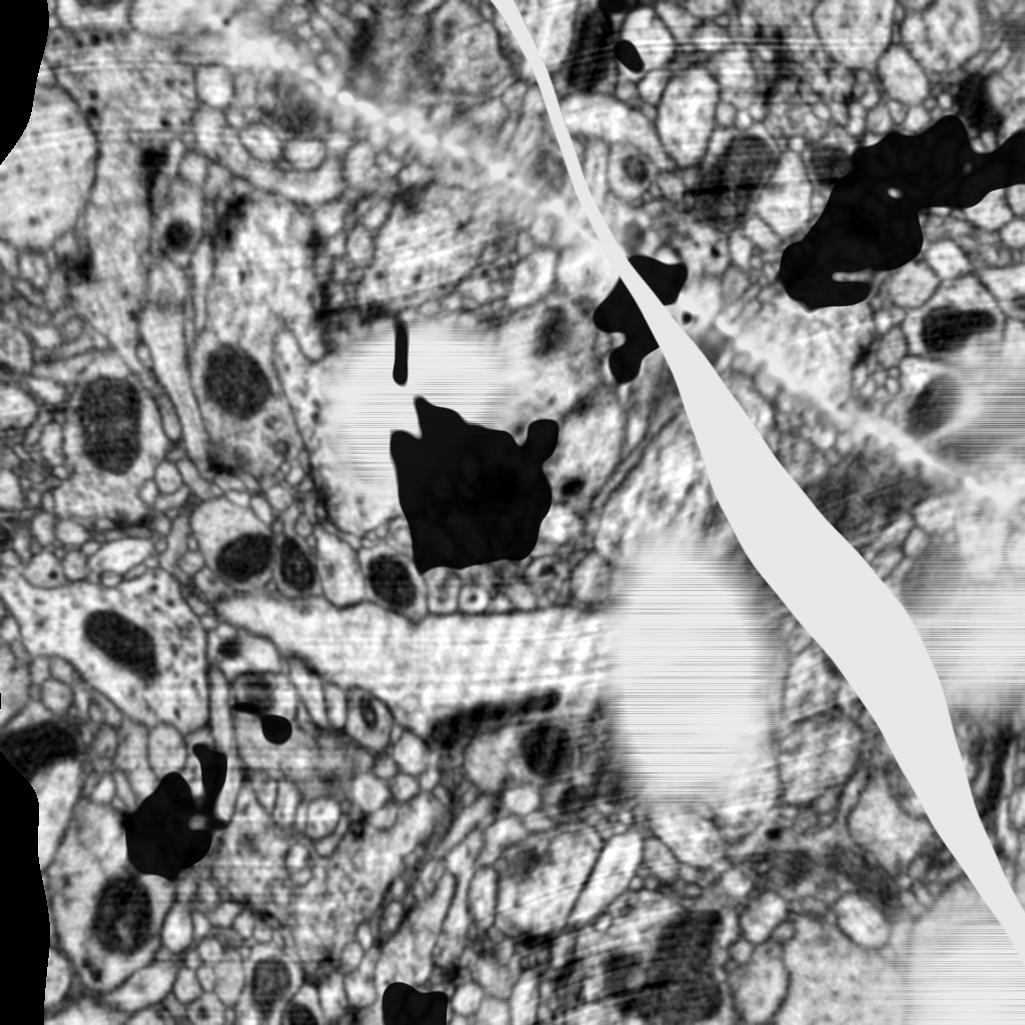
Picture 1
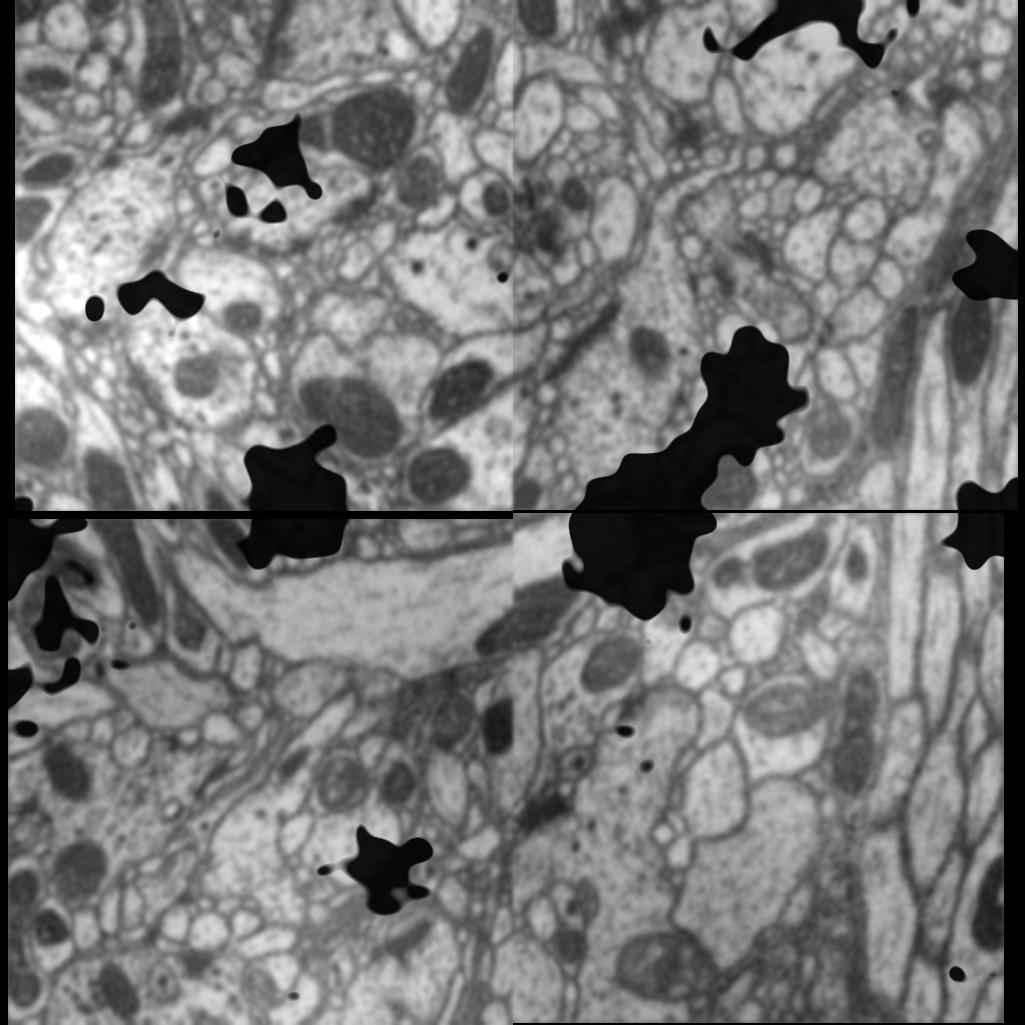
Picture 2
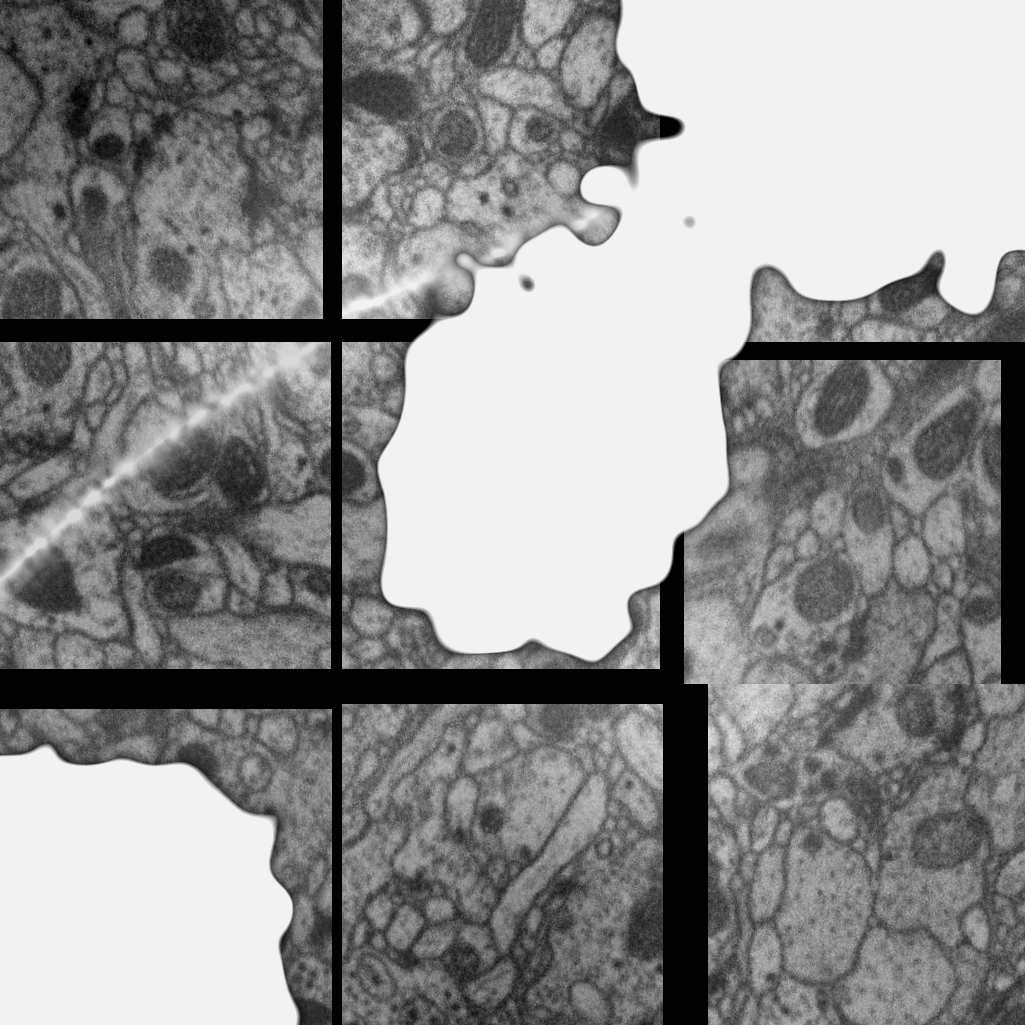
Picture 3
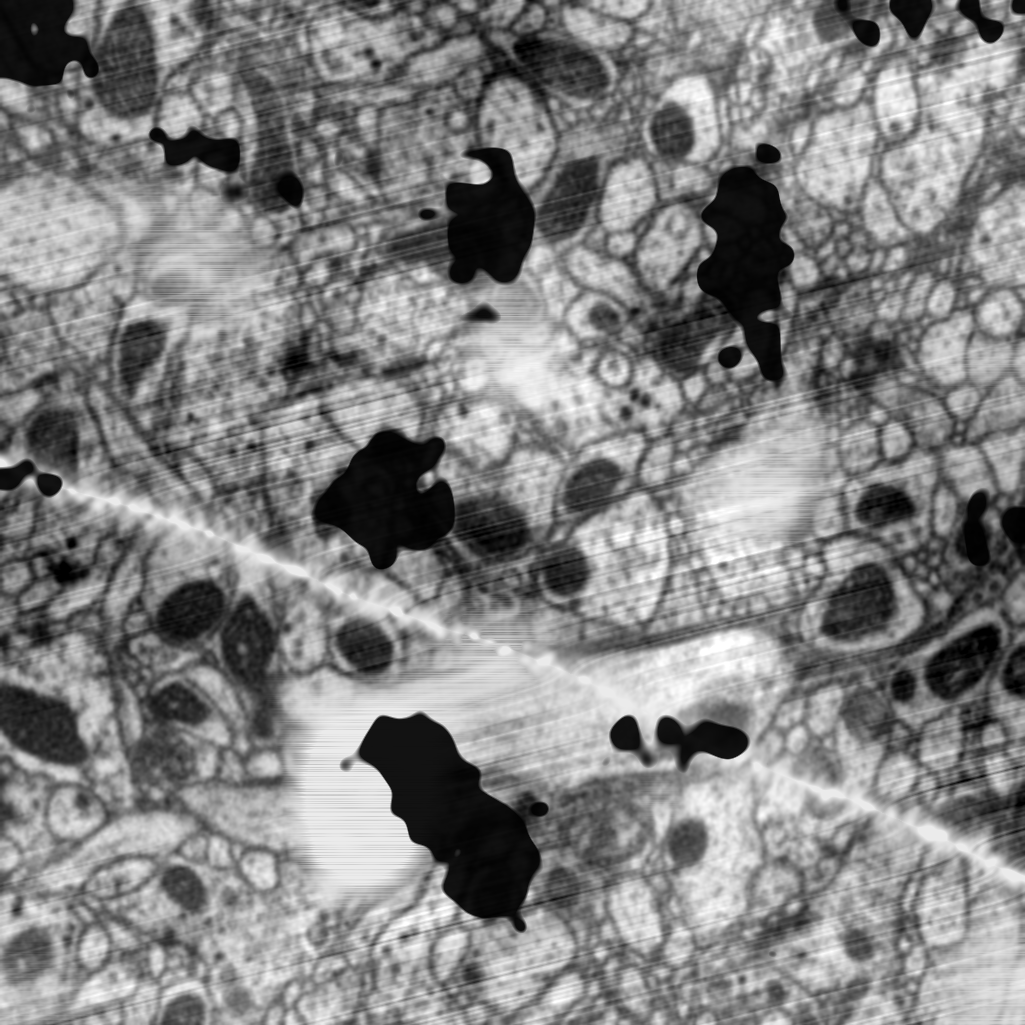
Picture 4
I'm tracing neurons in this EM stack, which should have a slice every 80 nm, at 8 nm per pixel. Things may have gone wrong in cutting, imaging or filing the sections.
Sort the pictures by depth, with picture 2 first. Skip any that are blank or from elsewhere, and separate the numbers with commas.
2, 4, 3, 1

